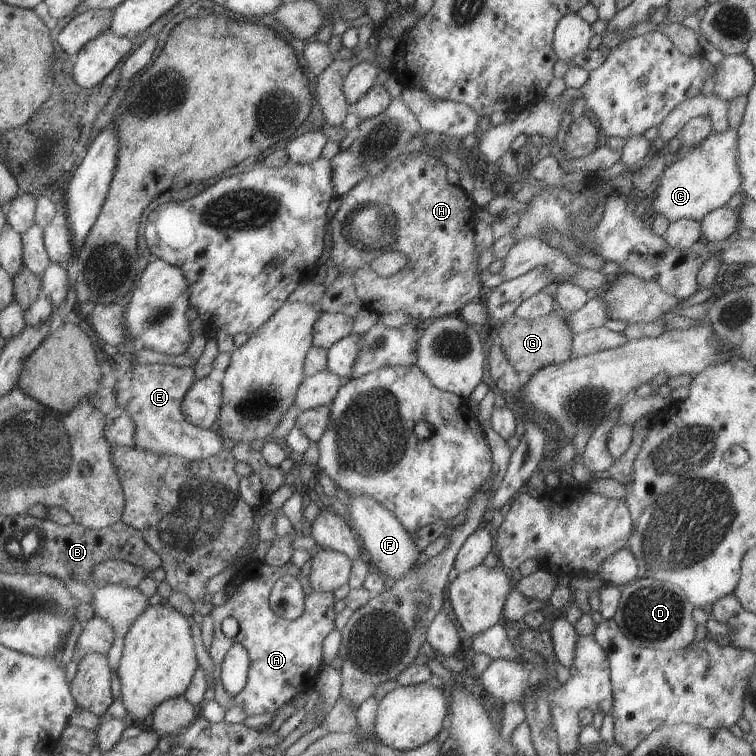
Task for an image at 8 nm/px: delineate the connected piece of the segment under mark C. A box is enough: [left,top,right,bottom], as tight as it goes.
[646,127,741,222]

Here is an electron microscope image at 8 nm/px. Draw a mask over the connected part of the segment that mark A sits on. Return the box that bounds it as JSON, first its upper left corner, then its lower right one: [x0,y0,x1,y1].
[208,560,334,716]

